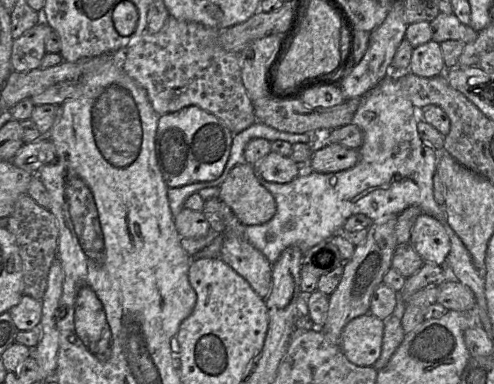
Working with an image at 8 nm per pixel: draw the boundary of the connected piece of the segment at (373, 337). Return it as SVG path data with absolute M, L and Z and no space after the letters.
M368 313L351 320L343 329L339 347L360 367L374 367L382 350L384 321Z

